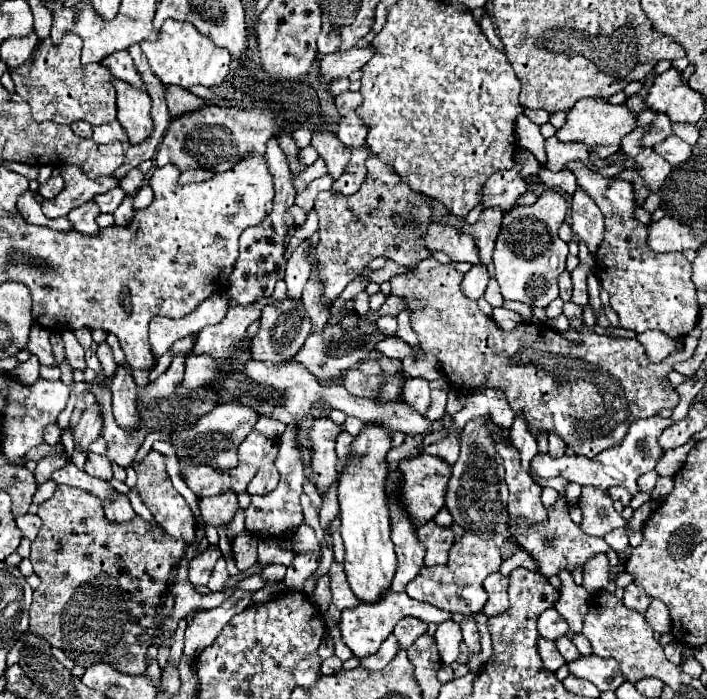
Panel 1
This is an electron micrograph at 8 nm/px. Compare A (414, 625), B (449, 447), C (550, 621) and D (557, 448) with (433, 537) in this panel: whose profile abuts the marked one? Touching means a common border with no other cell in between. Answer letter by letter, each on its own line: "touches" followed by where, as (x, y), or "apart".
A: apart
B: apart
C: apart
D: apart

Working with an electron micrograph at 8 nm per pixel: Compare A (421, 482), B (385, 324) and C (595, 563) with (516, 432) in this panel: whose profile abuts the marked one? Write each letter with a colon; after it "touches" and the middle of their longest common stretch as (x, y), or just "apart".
A: apart
B: apart
C: apart

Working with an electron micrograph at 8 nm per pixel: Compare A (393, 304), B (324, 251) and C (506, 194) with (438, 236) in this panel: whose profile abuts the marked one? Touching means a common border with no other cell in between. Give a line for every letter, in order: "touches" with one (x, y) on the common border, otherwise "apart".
A: apart
B: touches (423, 241)
C: apart

